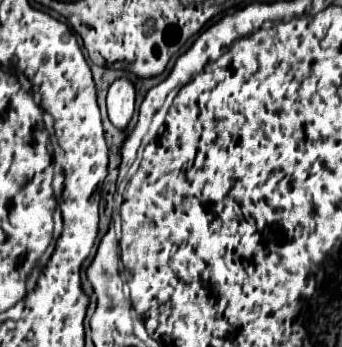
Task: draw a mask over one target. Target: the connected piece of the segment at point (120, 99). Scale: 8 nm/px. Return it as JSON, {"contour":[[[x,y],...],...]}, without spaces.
{"contour":[[[125,77],[115,79],[107,93],[107,111],[111,123],[119,129],[125,129],[133,117],[133,107],[135,107],[135,85]]]}

